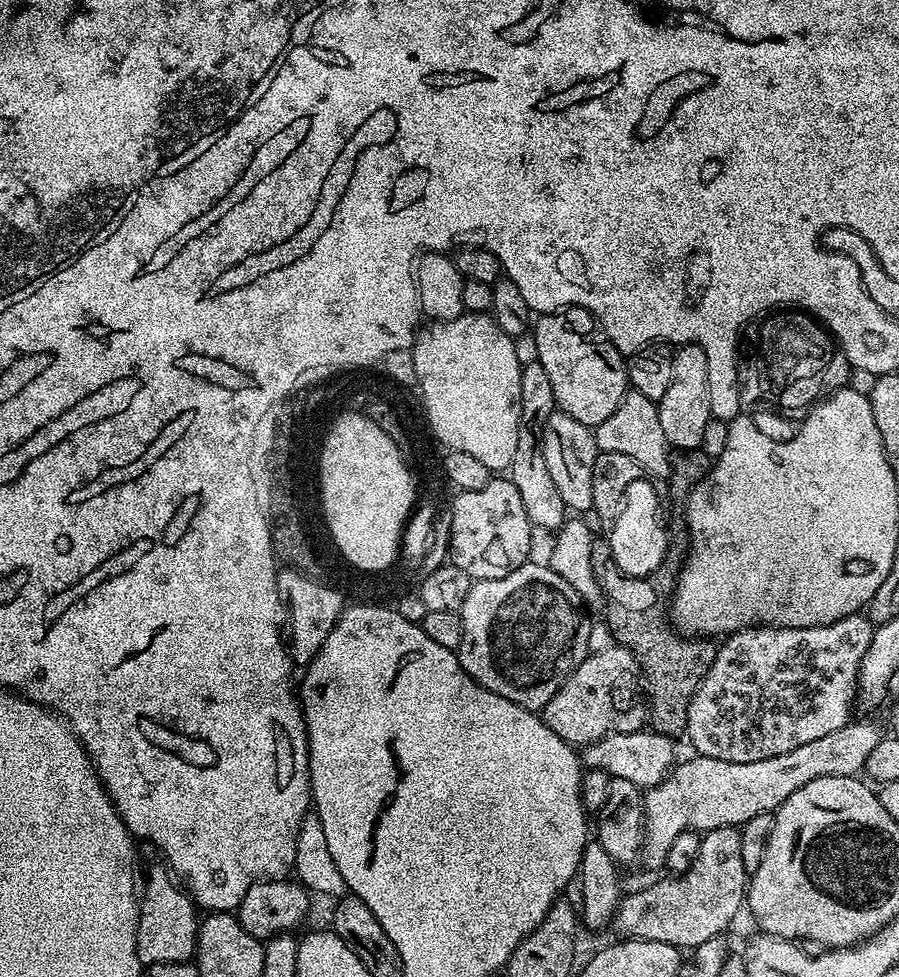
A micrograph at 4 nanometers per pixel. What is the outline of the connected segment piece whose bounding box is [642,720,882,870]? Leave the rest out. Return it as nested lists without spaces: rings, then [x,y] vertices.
[[[864,720],[861,724],[846,723],[834,730],[834,734],[814,738],[814,742],[798,746],[798,750],[790,750],[790,754],[778,754],[758,762],[722,762],[699,754],[693,755],[693,760],[681,759],[673,767],[670,778],[643,793],[643,862],[663,869],[667,851],[683,831],[692,829],[703,834],[715,828],[739,826],[754,818],[754,814],[775,813],[794,790],[806,786],[806,782],[814,782],[814,778],[863,773],[870,750],[881,739],[879,726]]]

